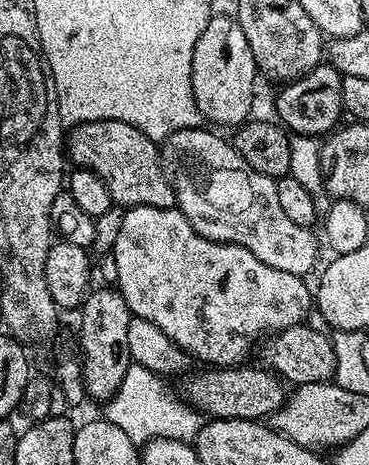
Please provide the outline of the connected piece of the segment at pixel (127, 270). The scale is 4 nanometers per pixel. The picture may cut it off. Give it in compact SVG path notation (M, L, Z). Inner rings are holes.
M129 206L112 252L119 271L116 288L124 295L131 314L150 320L191 358L199 357L210 367L233 367L245 362L258 337L303 324L312 309L312 289L303 278L260 263L244 247L200 235L177 207Z

